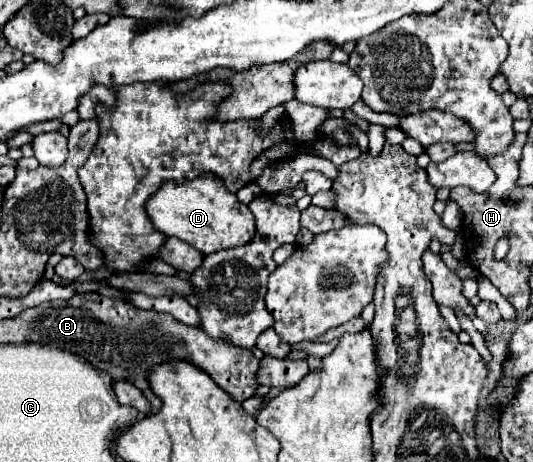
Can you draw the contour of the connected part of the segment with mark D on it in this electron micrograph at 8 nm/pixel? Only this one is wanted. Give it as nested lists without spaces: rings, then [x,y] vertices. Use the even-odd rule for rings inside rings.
[[[201,174],[185,184],[177,184],[173,180],[163,182],[159,192],[147,200],[145,210],[155,230],[165,236],[179,238],[203,254],[243,246],[255,234],[255,220],[251,210],[223,186],[223,180],[213,174]]]

